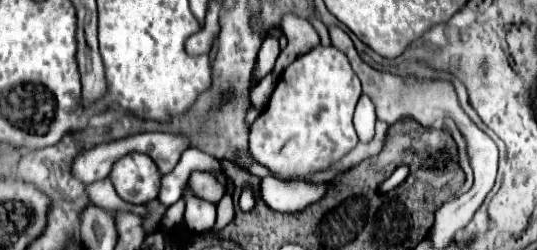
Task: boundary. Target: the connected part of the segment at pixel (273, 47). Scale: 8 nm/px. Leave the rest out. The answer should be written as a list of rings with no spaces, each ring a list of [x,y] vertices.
[[[267,37],[263,41],[261,49],[259,49],[259,55],[257,55],[257,73],[255,73],[253,81],[251,81],[251,85],[255,85],[261,77],[265,77],[273,69],[277,57],[279,57],[279,41],[273,39],[273,37]]]

